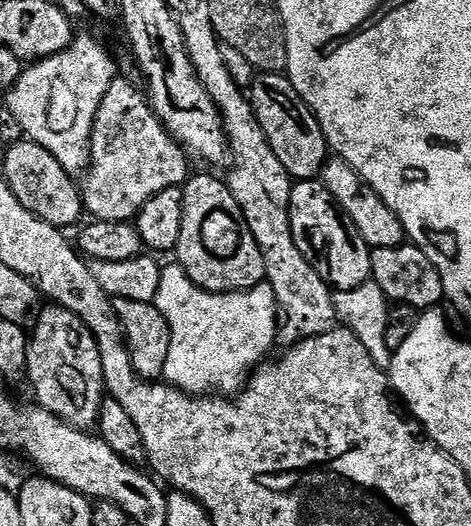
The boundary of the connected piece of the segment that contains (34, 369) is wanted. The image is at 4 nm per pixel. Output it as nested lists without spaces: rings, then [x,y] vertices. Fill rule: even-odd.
[[[56,305],[45,306],[49,307],[43,308],[44,306],[42,306],[40,310],[36,312],[35,320],[37,319],[37,324],[34,325],[33,331],[31,327],[31,334],[29,335],[29,352],[27,353],[27,361],[25,362],[25,366],[27,368],[27,380],[29,379],[30,385],[33,386],[34,393],[37,394],[36,402],[44,411],[49,411],[52,415],[59,417],[64,423],[71,425],[75,429],[79,429],[80,431],[89,431],[90,429],[96,428],[101,403],[107,397],[105,378],[103,377],[103,361],[99,357],[97,342],[95,341],[93,334],[91,334],[87,329],[87,325],[83,325],[83,321],[79,321],[79,317],[75,317],[75,313],[71,313],[65,307],[59,307]]]

